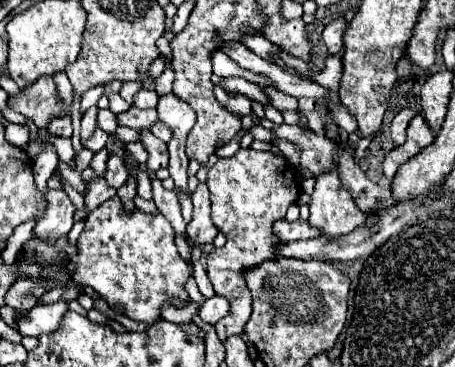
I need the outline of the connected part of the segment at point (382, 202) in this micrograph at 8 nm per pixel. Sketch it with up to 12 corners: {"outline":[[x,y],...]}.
{"outline":[[348,151],[340,153],[342,187],[362,213],[394,205],[390,181],[370,181]]}

